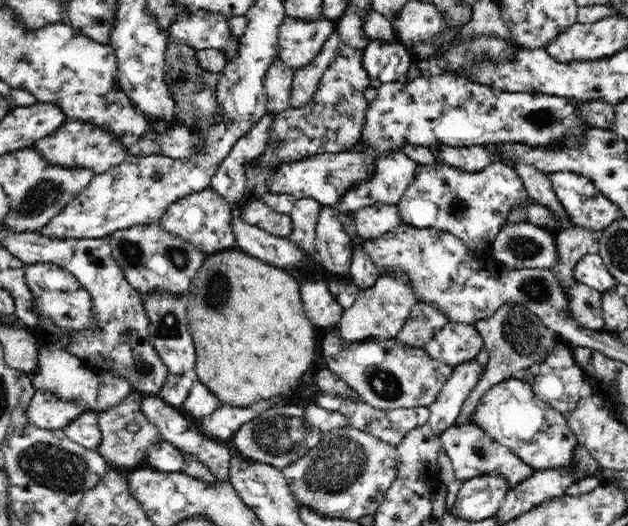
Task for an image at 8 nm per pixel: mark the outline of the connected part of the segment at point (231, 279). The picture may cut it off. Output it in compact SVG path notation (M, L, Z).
M234 249L209 254L206 256L203 266L200 266L200 270L192 278L189 292L182 298L184 298L187 307L188 330L191 331L196 347L196 378L200 379L214 395L218 396L222 405L245 407L260 399L269 399L292 393L303 384L302 378L304 378L306 372L310 371L310 366L316 362L316 342L318 342L320 331L312 324L312 321L309 320L303 310L302 284L282 268L274 267L260 261L258 258L253 258L251 255Z

